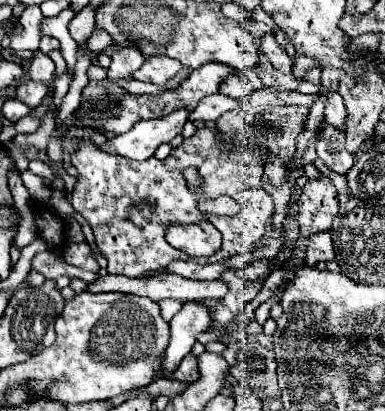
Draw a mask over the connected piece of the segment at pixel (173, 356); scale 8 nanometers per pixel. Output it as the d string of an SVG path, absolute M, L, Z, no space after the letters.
M187 301L181 311L171 319L171 343L163 359L163 371L159 377L173 373L185 355L191 353L197 335L211 327L211 311L199 301Z

